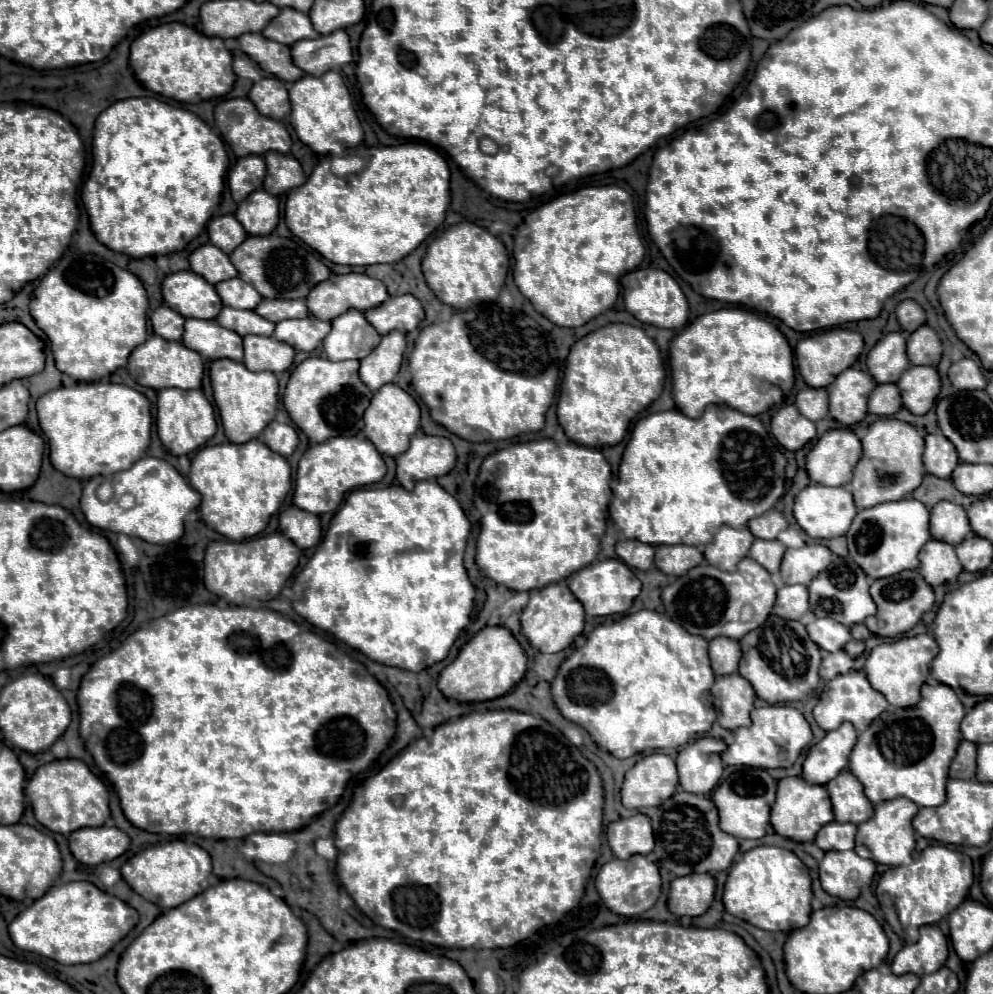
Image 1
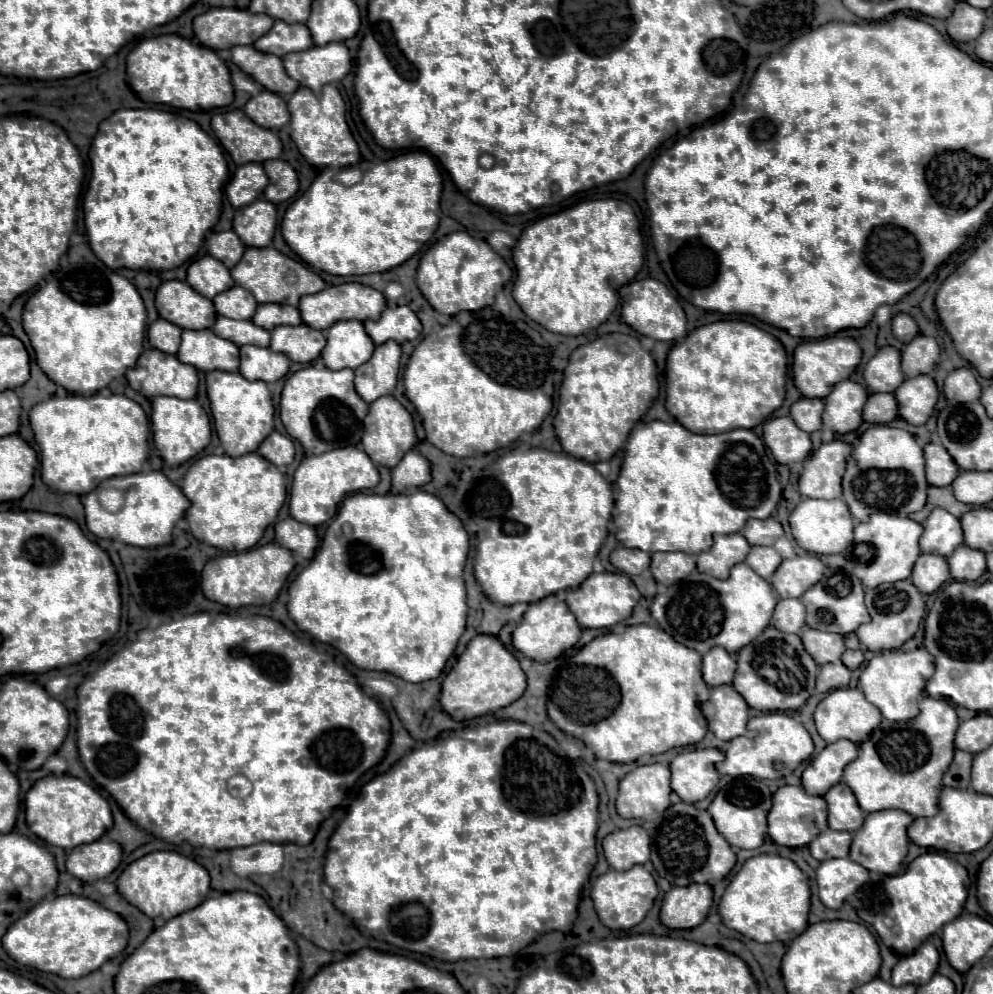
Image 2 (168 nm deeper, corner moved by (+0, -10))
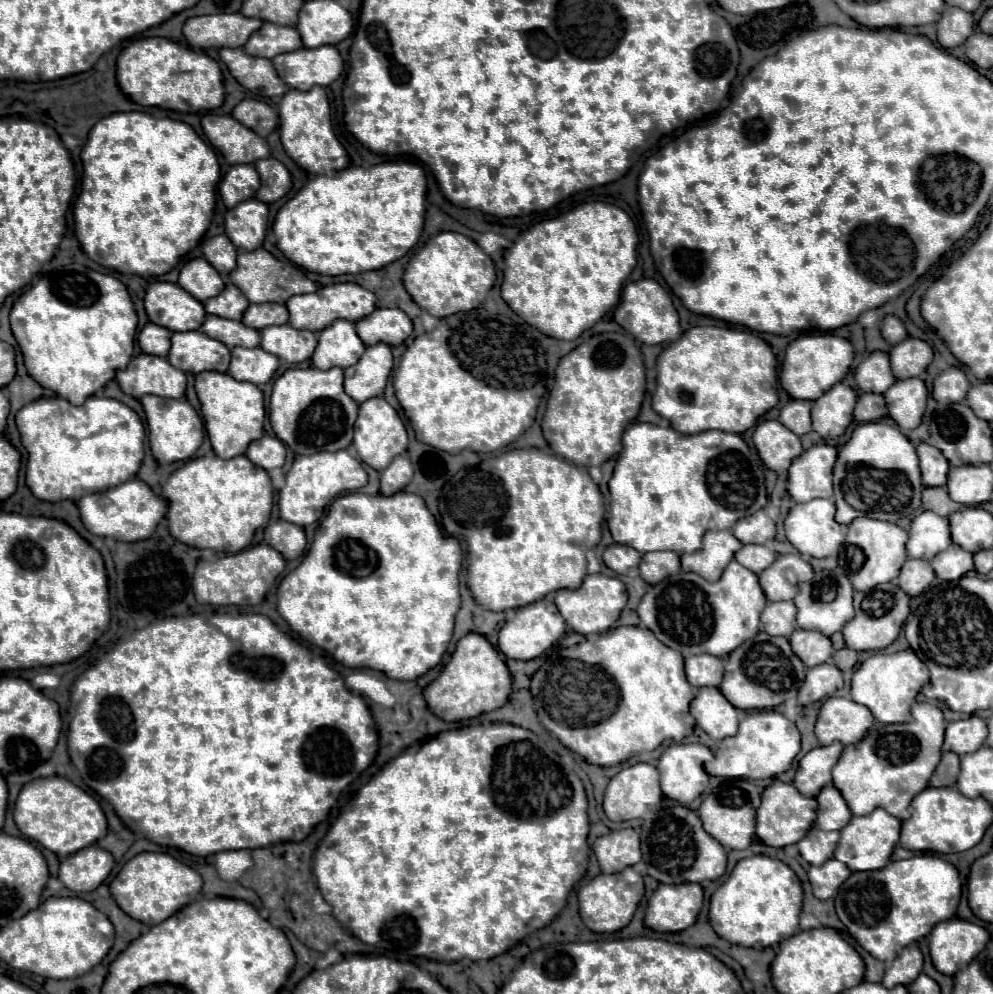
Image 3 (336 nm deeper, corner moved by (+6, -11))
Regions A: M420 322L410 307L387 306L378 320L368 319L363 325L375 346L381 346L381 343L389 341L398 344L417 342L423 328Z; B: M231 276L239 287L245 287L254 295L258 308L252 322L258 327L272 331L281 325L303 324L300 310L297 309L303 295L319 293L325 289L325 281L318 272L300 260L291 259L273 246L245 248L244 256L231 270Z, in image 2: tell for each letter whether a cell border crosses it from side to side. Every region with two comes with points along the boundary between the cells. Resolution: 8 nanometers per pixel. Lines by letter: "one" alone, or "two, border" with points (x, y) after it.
A: one
B: two, border (258, 304), (280, 302), (296, 307)

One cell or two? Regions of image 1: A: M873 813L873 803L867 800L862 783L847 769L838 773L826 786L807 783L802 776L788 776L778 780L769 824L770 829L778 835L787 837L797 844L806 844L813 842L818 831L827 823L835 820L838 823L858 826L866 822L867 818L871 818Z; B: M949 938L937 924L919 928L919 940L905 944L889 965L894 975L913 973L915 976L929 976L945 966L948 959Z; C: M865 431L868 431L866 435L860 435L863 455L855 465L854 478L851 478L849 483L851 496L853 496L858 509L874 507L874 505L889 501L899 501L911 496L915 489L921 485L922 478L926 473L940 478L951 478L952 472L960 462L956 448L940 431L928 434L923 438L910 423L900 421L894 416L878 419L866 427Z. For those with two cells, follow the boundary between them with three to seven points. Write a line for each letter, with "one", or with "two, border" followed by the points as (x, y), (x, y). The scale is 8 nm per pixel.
A: two, border (825, 786), (830, 803), (834, 819)
B: one
C: two, border (925, 438), (922, 463), (926, 472)

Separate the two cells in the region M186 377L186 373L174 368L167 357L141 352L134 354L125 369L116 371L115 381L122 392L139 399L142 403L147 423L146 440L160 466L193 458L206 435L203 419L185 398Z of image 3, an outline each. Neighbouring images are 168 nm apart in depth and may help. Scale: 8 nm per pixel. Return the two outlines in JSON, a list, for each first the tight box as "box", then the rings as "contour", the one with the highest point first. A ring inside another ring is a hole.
[{"box":[115,352,186,399],"contour":[[[140,352],[134,354],[125,369],[116,371],[115,381],[122,392],[136,399],[147,395],[182,399],[186,393],[186,377],[186,373],[174,368],[167,357]]]},{"box":[139,395,206,465],"contour":[[[154,395],[142,396],[139,402],[142,403],[146,415],[146,440],[159,465],[188,461],[193,458],[195,452],[201,447],[206,433],[205,423],[192,404],[186,398],[161,398],[161,396]]]}]

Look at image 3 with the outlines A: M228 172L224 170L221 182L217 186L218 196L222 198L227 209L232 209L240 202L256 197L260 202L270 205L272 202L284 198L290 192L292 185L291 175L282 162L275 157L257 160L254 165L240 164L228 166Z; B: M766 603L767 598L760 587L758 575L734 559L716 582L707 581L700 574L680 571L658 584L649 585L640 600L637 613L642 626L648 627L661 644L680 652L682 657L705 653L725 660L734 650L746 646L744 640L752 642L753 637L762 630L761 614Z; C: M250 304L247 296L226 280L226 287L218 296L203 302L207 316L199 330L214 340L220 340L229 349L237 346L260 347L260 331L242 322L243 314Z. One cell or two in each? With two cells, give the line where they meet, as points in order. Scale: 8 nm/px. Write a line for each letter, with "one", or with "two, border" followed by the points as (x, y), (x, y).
A: two, border (254, 165), (260, 178), (260, 184), (255, 191), (255, 196)
B: one
C: two, border (207, 314), (212, 313), (241, 321)

